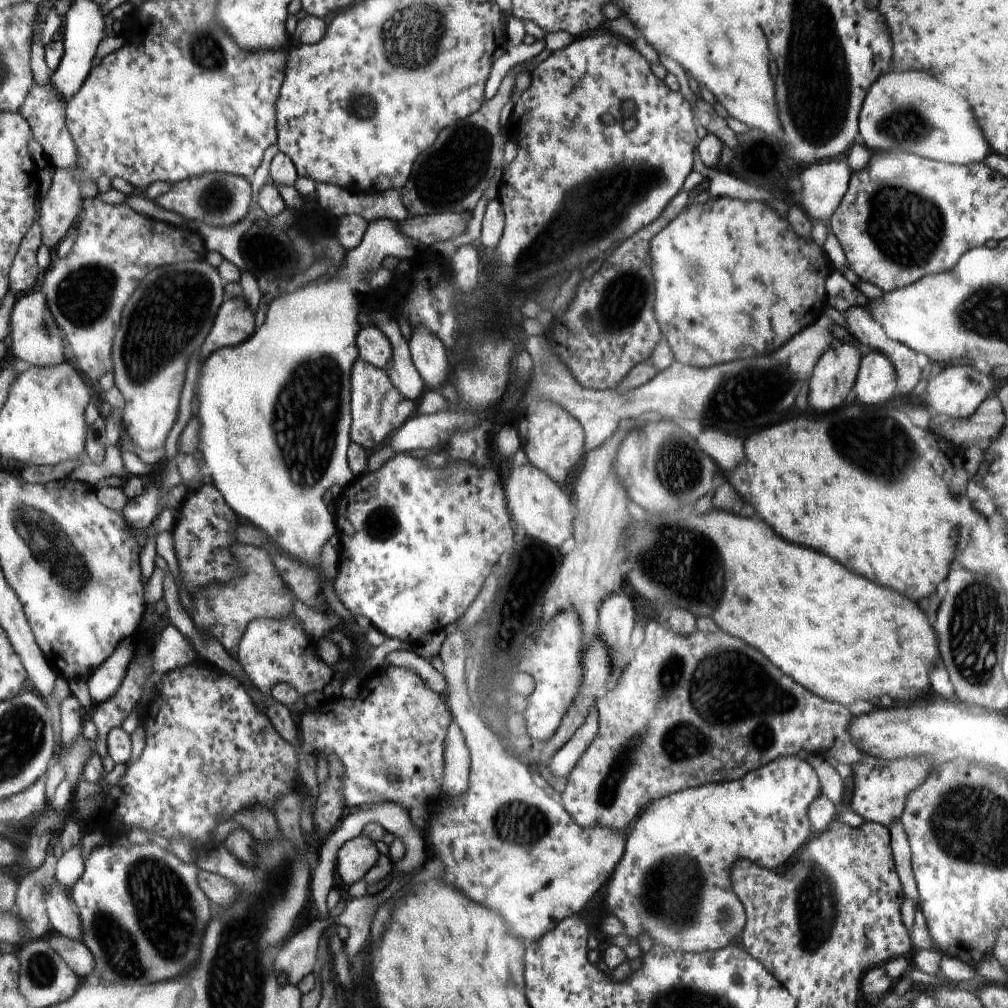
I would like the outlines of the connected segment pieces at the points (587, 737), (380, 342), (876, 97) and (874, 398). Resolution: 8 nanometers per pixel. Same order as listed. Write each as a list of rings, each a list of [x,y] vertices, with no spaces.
[[[594,704],[594,708],[590,710],[586,722],[574,732],[574,736],[549,760],[547,764],[548,770],[552,770],[552,774],[556,774],[556,778],[560,778],[560,780],[568,778],[584,751],[590,746],[596,734],[598,734],[598,713],[596,704]]]
[[[375,326],[361,327],[358,333],[358,349],[362,360],[380,368],[390,364],[394,356],[391,339]]]
[[[919,70],[883,74],[871,86],[859,114],[860,136],[871,152],[900,150],[952,164],[986,162],[992,150],[982,130],[964,96]]]
[[[865,351],[855,382],[856,402],[871,407],[883,405],[895,396],[898,375],[891,359],[876,351]]]

